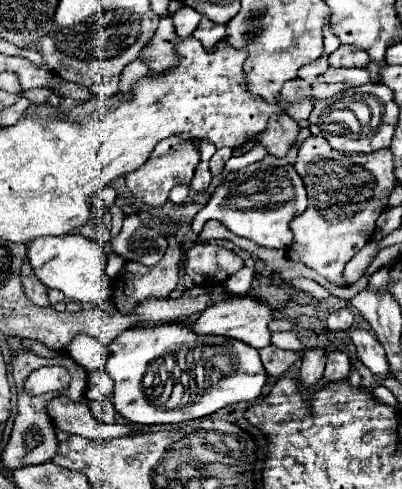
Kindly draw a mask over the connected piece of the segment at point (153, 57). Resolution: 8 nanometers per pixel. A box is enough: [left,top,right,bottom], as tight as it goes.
[139,16,179,76]

